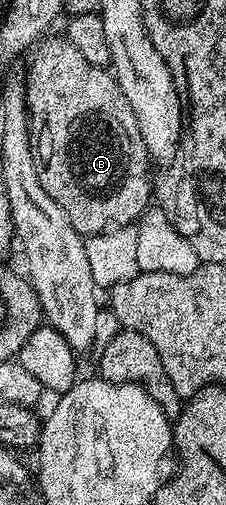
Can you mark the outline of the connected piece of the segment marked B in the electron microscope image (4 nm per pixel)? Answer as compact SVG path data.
M60 38L60 40L49 39L42 39L36 45L35 51L32 53L32 56L34 55L33 61L30 62L29 68L27 67L26 79L26 106L29 108L29 131L32 133L35 170L38 171L39 183L46 190L47 194L62 207L63 213L70 219L71 225L84 238L99 235L101 232L111 231L113 228L132 225L140 220L146 208L150 207L151 193L155 188L151 176L149 180L151 157L149 151L145 148L143 138L139 134L139 126L135 122L135 114L131 110L127 98L123 98L123 90L118 86L117 78L112 71L106 70L99 65L92 65L66 38Z

